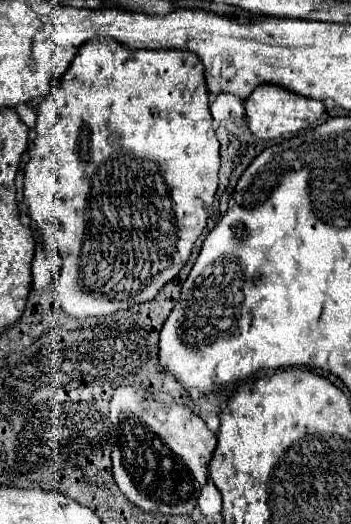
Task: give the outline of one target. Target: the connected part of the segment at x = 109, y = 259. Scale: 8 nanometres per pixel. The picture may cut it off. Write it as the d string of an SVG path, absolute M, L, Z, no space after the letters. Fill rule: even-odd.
M97 36L93 40L87 40L87 44L79 48L67 72L57 80L57 84L39 104L39 116L37 116L37 126L35 126L37 138L33 140L33 148L29 152L31 160L25 166L23 194L29 206L29 216L43 230L45 246L49 250L57 250L63 258L63 268L57 278L61 280L61 308L73 318L103 316L117 310L125 310L133 306L135 302L153 300L157 292L169 280L173 280L173 276L189 260L193 244L205 228L205 222L209 218L209 210L211 210L211 204L215 202L215 192L217 192L219 142L211 126L211 112L209 112L207 96L209 96L209 90L205 88L205 74L201 68L201 60L197 60L193 52L181 52L177 48L141 52L141 50L125 48L123 44L117 44L117 40L109 40L109 36ZM169 228L173 230L177 228L177 234L169 234Z

